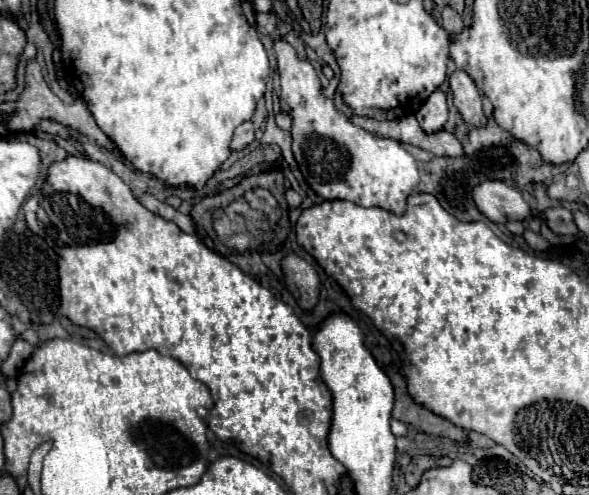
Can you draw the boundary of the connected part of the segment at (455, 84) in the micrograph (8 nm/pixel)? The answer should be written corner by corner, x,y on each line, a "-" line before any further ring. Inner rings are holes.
454,70
450,76
450,90
454,96
454,106
462,114
466,124
486,126
486,116
482,110
482,98
474,80
464,70

